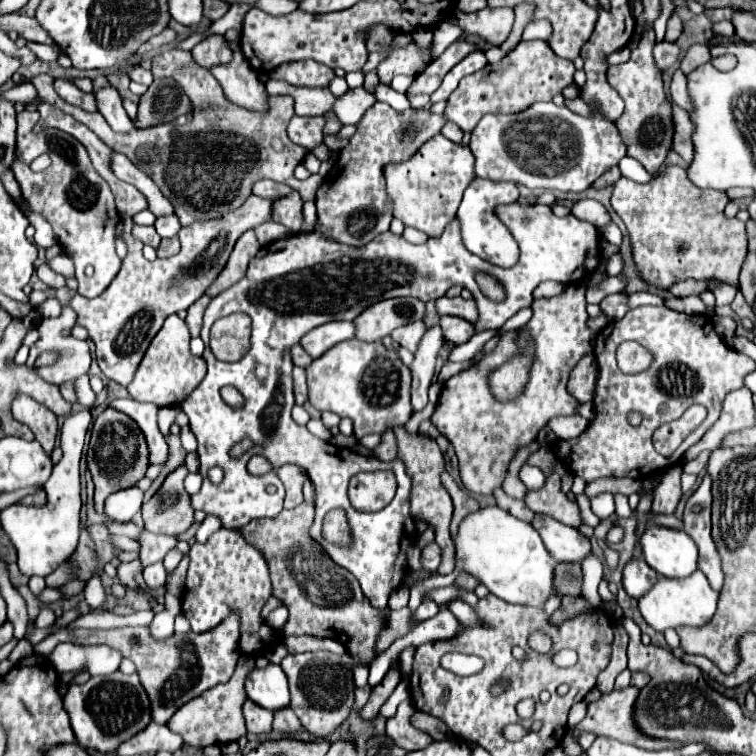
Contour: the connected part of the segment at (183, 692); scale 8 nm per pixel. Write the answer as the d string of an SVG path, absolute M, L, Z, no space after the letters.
M233 613L223 623L219 623L213 631L205 631L201 635L193 631L173 633L171 637L163 641L153 639L149 629L137 629L137 627L109 629L109 631L59 629L57 633L49 635L45 641L35 645L35 653L49 655L55 649L55 645L61 641L71 641L75 645L109 645L117 649L123 657L131 659L137 667L141 685L147 691L149 701L151 701L153 723L165 725L169 717L173 717L173 711L177 711L177 707L185 705L199 693L219 683L227 683L231 679L237 659L239 659L239 647L237 647L239 627L241 627L241 617Z

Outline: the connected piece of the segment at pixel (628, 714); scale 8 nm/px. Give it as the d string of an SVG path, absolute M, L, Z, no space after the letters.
M637 687L613 689L609 695L601 695L597 701L589 703L587 717L575 727L575 735L579 731L593 731L597 735L607 735L623 743L633 743L643 749L667 749L681 747L669 741L649 741L645 735L639 735L633 723L633 703L637 699Z

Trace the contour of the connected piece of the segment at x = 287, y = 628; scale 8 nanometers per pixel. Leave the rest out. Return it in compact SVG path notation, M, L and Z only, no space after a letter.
M295 507L289 511L283 509L281 515L273 519L255 519L239 531L251 547L263 553L269 565L273 597L277 597L289 609L289 619L279 635L313 635L339 639L353 653L357 663L369 665L375 659L373 647L381 627L385 625L389 609L373 609L365 599L357 579L349 571L335 565L317 541L309 539L313 517L313 507Z

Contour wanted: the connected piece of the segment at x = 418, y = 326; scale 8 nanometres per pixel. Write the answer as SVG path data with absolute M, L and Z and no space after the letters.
M413 321L413 323L407 323L403 327L397 327L391 337L393 341L397 341L401 347L409 349L409 351L415 351L417 349L417 343L421 339L421 335L427 331L425 323L423 321Z

